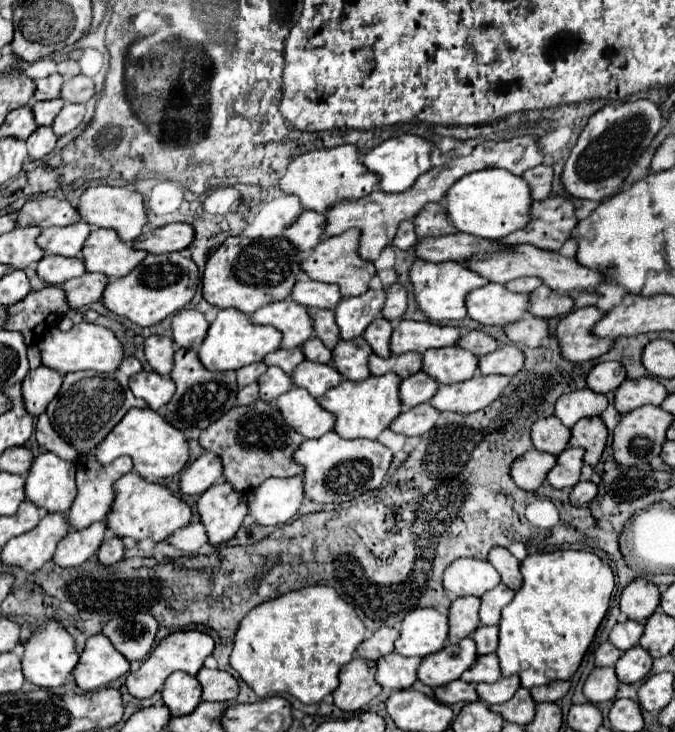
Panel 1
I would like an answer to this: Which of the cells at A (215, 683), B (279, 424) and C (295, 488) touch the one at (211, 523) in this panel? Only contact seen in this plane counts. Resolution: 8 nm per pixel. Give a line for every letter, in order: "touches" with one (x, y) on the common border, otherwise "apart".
A: apart
B: touches (233, 487)
C: touches (247, 503)

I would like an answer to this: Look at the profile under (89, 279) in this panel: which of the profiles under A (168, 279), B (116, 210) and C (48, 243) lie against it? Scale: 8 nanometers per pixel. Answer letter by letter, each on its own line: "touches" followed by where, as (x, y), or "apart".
A: touches (104, 289)
B: apart
C: apart

